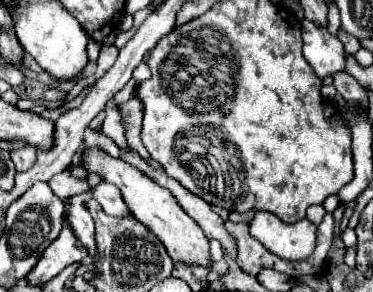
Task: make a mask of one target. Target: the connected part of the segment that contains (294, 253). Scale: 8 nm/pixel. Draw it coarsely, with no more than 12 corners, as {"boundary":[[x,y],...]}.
{"boundary":[[257,212],[249,234],[283,260],[305,260],[317,242],[307,218],[285,224]]}

